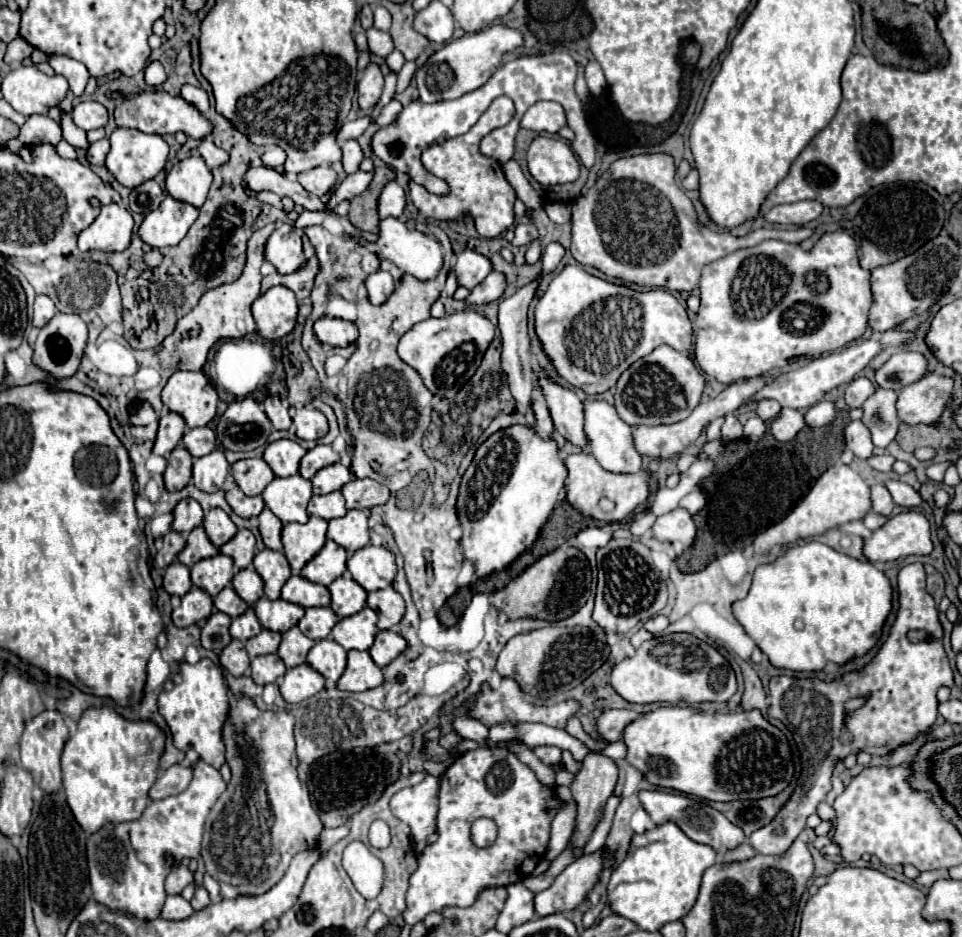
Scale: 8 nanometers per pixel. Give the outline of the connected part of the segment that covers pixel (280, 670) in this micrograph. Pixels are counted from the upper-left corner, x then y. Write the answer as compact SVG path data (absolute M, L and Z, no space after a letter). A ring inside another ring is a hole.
M276 653L260 655L252 659L252 679L256 685L276 683L278 677L282 677L284 673L286 673L286 665Z

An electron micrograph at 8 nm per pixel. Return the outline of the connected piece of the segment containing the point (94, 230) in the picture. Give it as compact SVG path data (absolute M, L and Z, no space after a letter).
M118 203L104 205L94 223L78 235L80 251L124 251L130 245L132 215Z

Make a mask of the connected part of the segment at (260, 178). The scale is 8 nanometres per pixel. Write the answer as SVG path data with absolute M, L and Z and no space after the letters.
M252 167L246 173L246 183L252 191L274 191L280 197L290 197L294 203L308 211L326 211L326 205L312 193L308 193L298 181L288 181L284 175L268 167Z

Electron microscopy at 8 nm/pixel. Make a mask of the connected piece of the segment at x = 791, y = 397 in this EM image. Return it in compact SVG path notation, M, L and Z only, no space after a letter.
M890 329L890 331L884 331L880 335L872 335L870 339L866 341L856 341L848 347L844 347L842 351L838 353L832 353L828 357L818 357L814 359L812 363L800 367L800 369L794 369L794 371L786 371L786 373L780 373L780 377L776 377L776 381L772 385L766 385L760 393L756 393L756 399L774 399L778 401L782 407L792 407L792 409L808 409L812 405L816 405L818 401L822 401L822 397L842 385L842 383L848 383L850 379L854 379L872 359L874 355L878 355L882 349L888 349L888 347L902 347L904 343L912 341L914 339L914 333L912 331L900 331L900 329Z

